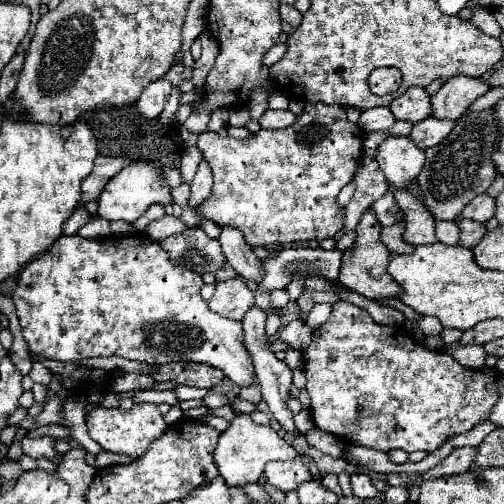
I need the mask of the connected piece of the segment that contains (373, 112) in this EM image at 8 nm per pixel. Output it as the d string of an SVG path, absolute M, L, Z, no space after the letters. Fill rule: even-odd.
M375 107L367 109L359 117L359 127L361 129L389 129L397 119L389 107Z

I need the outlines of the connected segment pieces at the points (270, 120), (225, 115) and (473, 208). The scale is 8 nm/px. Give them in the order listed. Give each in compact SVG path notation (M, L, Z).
M267 109L261 115L259 125L263 129L283 129L283 127L289 127L293 121L295 121L295 115L291 111L271 111L271 109Z
M219 109L215 113L211 113L211 121L207 125L209 131L219 131L221 127L227 127L227 119L229 119L229 109Z
M487 193L477 195L469 205L463 209L463 217L471 217L479 223L487 223L495 215L495 199L489 197Z

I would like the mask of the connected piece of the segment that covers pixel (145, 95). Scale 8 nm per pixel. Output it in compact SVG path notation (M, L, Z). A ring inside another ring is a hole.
M169 79L151 81L151 83L143 89L143 93L141 93L139 101L137 101L137 111L139 111L143 117L147 117L147 119L157 117L157 115L163 111L167 99L169 99L171 87L173 87L173 85L171 85Z

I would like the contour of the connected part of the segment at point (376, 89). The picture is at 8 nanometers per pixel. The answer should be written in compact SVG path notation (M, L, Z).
M391 67L375 69L373 75L369 75L369 89L373 93L395 93L395 89L401 85L401 73Z

